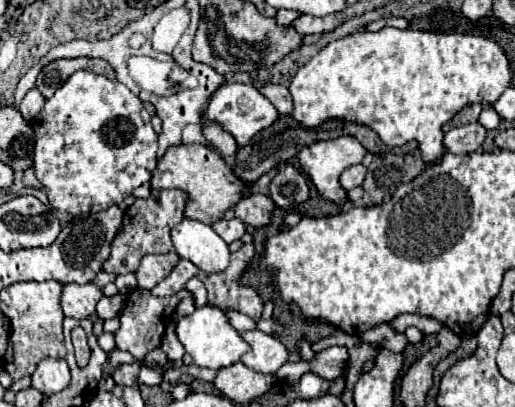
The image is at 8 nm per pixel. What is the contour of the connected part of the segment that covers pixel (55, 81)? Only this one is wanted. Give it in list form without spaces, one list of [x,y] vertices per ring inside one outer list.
[[[56,59],[40,71],[36,87],[40,89],[40,93],[46,99],[50,99],[54,95],[54,91],[58,87],[62,87],[62,83],[66,83],[66,79],[76,71],[102,73],[102,75],[114,79],[114,69],[104,59]]]

